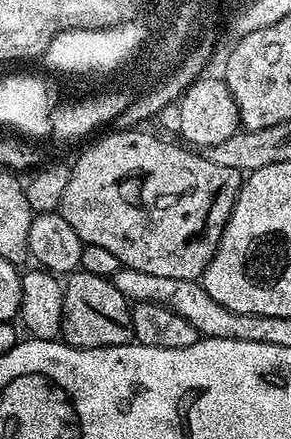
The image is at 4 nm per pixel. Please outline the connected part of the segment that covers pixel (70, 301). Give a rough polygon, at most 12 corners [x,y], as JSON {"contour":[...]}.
{"contour":[[100,275],[65,278],[61,340],[134,341],[131,302]]}

